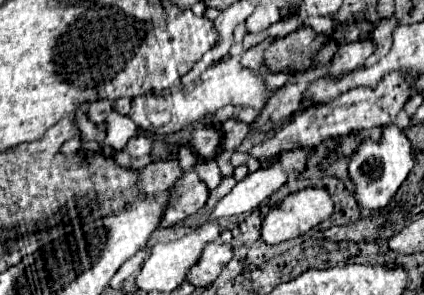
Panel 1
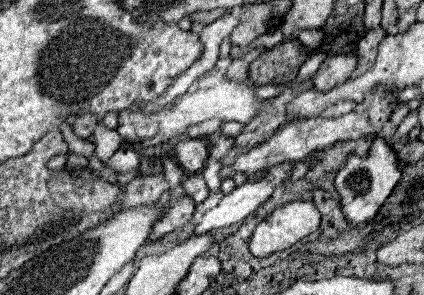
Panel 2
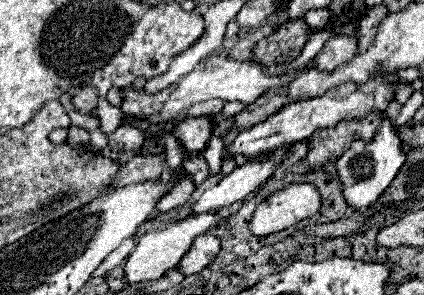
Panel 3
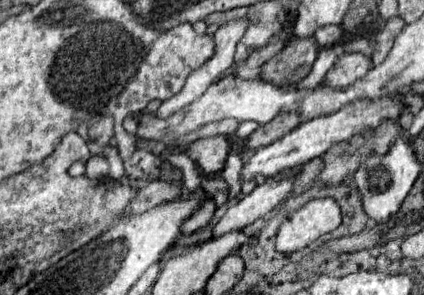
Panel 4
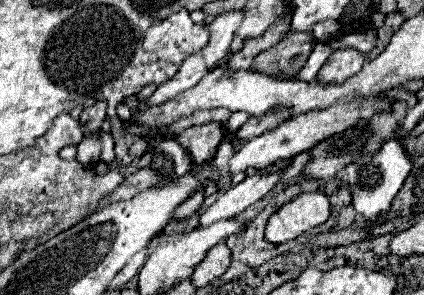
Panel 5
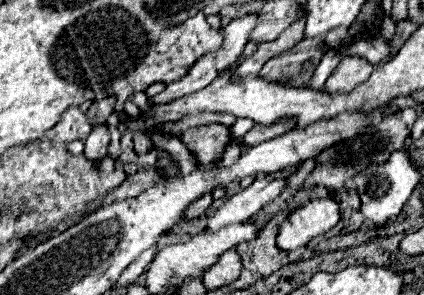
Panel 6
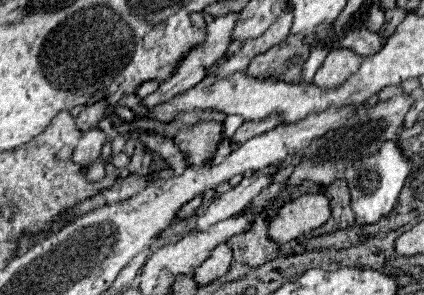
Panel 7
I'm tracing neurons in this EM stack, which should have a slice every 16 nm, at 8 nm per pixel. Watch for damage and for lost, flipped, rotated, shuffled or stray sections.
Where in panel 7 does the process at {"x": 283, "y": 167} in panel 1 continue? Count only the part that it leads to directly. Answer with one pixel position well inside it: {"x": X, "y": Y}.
{"x": 238, "y": 198}

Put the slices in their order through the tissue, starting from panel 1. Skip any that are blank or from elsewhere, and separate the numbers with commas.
1, 2, 3, 4, 5, 6, 7

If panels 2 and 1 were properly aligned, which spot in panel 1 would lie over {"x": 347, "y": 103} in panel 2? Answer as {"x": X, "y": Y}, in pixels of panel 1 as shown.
{"x": 360, "y": 91}

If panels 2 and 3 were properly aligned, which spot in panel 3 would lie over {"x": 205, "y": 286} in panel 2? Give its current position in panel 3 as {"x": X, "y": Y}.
{"x": 205, "y": 263}

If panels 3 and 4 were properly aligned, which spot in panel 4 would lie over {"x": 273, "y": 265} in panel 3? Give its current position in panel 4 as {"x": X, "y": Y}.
{"x": 300, "y": 281}

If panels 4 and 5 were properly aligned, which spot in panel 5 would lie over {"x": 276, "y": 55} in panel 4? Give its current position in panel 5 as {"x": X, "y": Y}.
{"x": 273, "y": 46}

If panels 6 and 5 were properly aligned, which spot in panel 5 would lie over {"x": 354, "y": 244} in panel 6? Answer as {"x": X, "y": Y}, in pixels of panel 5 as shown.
{"x": 344, "y": 243}

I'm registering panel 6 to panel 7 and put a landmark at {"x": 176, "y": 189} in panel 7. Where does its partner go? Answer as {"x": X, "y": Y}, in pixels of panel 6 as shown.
{"x": 183, "y": 188}

